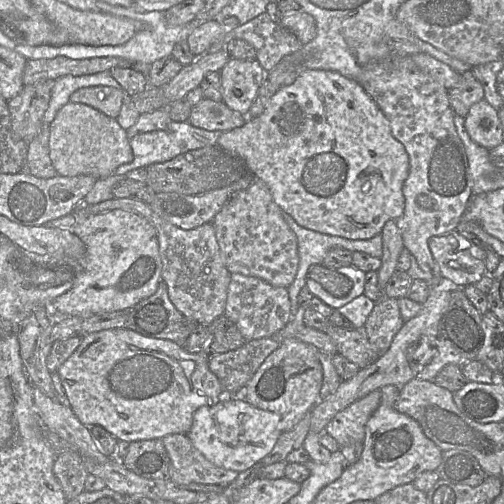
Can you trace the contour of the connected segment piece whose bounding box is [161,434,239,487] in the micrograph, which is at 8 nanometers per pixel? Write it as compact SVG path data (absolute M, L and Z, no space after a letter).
M169 434L161 440L170 460L170 480L175 484L229 487L239 475L237 471L218 467L207 460L186 434Z

